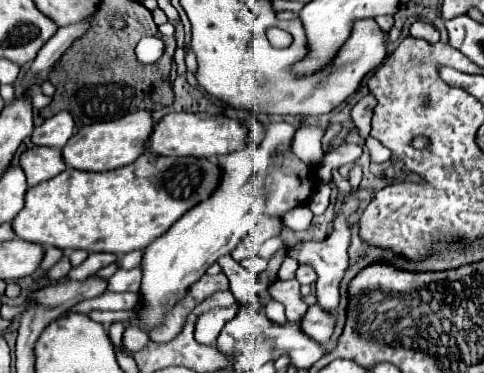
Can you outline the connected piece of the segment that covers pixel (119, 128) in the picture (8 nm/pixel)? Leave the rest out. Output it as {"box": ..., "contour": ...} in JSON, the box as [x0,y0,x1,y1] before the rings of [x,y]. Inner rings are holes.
{"box":[62,111,156,171],"contour":[[[136,111],[120,119],[86,125],[78,129],[66,143],[66,149],[62,149],[64,161],[68,167],[80,169],[80,171],[110,171],[110,169],[130,165],[140,155],[146,153],[146,141],[154,131],[154,125],[156,121],[152,119],[150,111]]]}

